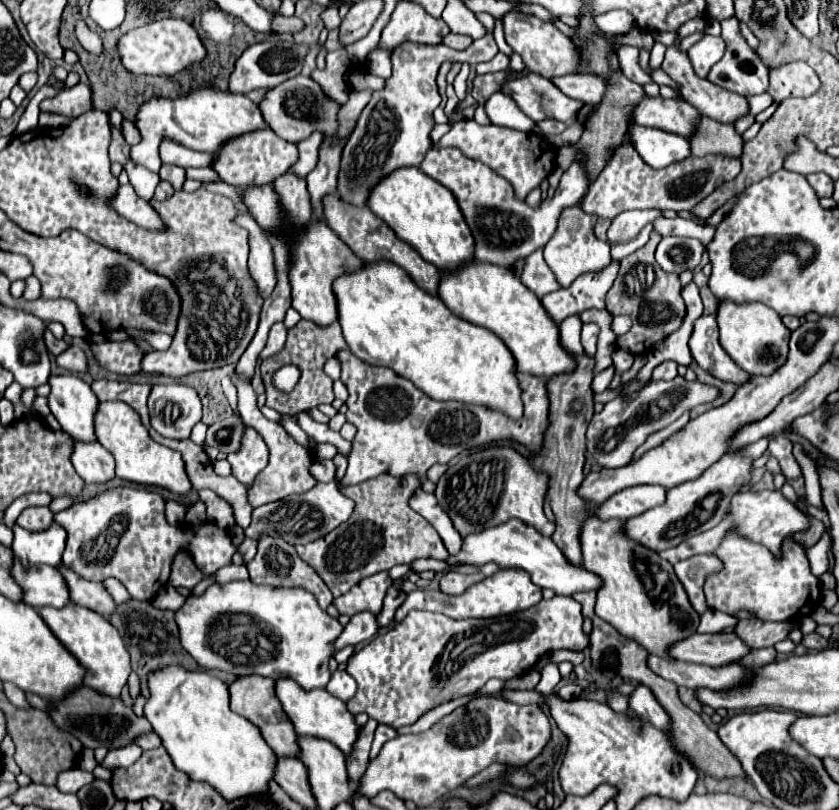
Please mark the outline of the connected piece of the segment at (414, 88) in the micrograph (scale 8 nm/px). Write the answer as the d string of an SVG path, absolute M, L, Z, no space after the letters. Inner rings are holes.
M476 13L476 17L490 31L486 37L476 39L466 51L454 51L442 45L418 45L418 43L402 43L398 51L392 51L392 75L386 79L384 89L372 93L370 103L364 107L358 123L344 145L338 173L336 193L344 203L366 207L370 191L390 173L402 167L420 167L426 153L432 149L430 131L434 129L432 111L440 103L436 73L444 61L460 61L460 63L482 63L490 61L498 47L494 43L494 17L490 13Z

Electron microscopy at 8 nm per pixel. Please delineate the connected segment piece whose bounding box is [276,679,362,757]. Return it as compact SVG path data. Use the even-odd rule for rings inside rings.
M278 679L276 681L276 697L280 699L286 715L294 723L298 735L308 735L308 737L318 737L334 743L346 757L350 757L354 743L360 737L360 725L356 723L354 715L346 711L346 703L340 699L332 697L326 689L314 689L314 691L302 691L298 683L292 679Z

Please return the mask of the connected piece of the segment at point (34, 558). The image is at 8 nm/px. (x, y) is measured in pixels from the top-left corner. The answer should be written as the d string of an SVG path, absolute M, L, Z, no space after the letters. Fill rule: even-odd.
M52 523L50 529L40 533L26 531L18 525L14 527L12 551L26 571L36 565L58 567L58 563L62 561L64 545L66 545L66 531L62 531L62 527L56 523Z

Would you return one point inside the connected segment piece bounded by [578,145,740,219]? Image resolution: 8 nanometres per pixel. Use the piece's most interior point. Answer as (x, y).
(627, 182)

